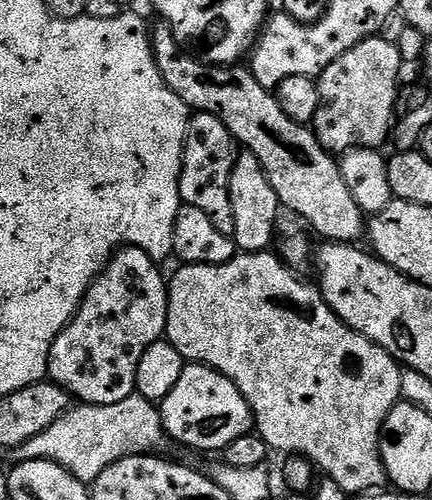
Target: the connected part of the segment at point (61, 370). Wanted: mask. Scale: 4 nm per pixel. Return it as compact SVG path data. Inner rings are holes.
M130 246L119 248L106 268L88 286L75 317L65 326L65 330L61 330L61 334L57 334L49 354L47 375L71 393L76 401L113 406L136 395L137 365L145 350L149 350L153 342L164 339L167 330L168 281L165 276L163 280L163 272L159 268L162 267L145 250Z

